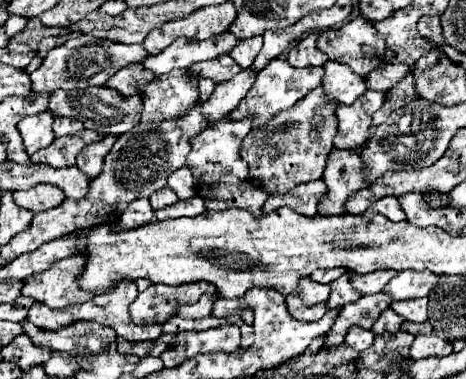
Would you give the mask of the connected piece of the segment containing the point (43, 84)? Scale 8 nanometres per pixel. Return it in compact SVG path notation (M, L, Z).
M77 36L67 40L63 46L53 48L45 58L43 64L31 74L33 92L53 90L73 90L73 88L89 88L89 86L105 86L105 82L119 72L121 68L141 62L147 56L147 50L141 44L119 44L111 40L95 40L93 36Z

